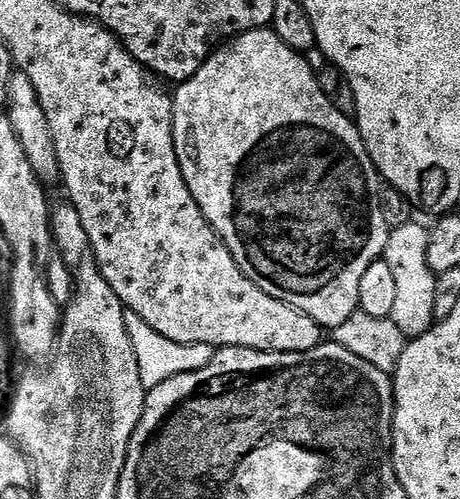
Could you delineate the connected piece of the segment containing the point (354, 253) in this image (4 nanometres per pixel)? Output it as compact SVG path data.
M270 29L247 31L236 35L226 45L220 46L197 69L192 79L186 79L178 84L173 91L175 112L173 113L173 137L177 161L181 165L181 173L185 177L185 185L189 185L189 193L197 201L201 213L209 221L209 225L223 239L223 244L229 249L233 261L269 297L277 301L285 301L293 309L313 317L313 321L324 329L343 328L346 322L359 310L359 294L361 293L361 276L369 270L378 259L383 258L387 247L389 228L381 213L379 200L379 170L373 165L369 153L363 144L363 138L352 116L342 115L338 109L321 93L321 85L317 78L316 68L307 64L306 58L300 52L289 49Z

